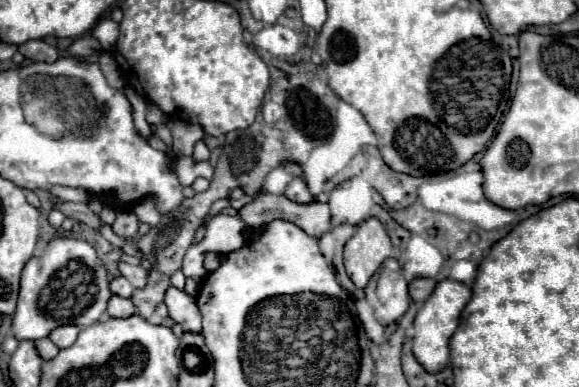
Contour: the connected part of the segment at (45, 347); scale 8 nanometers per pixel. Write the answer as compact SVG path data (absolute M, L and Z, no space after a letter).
M49 338L39 340L39 342L37 342L37 350L39 350L39 354L41 354L43 360L51 360L51 358L59 352L59 348L55 348L55 344L53 344Z

